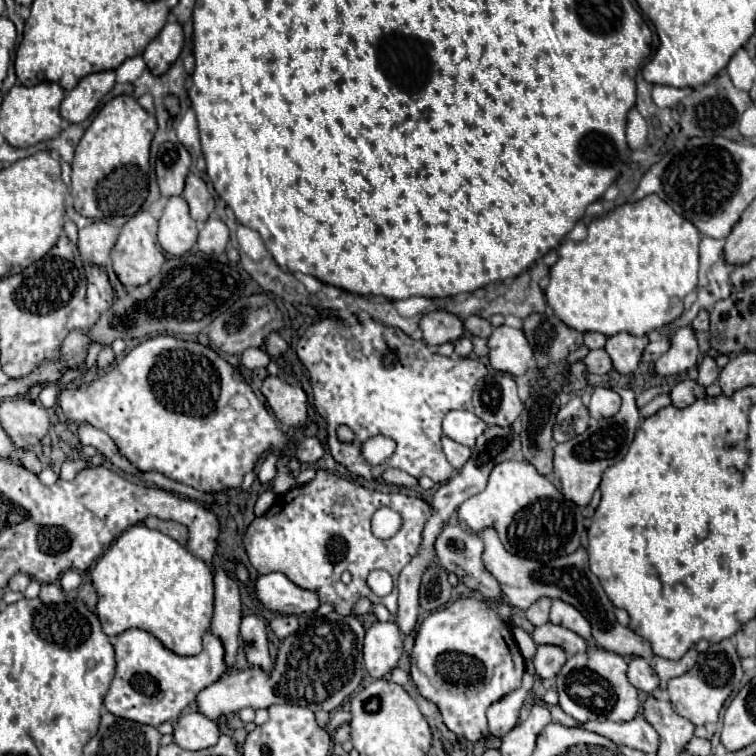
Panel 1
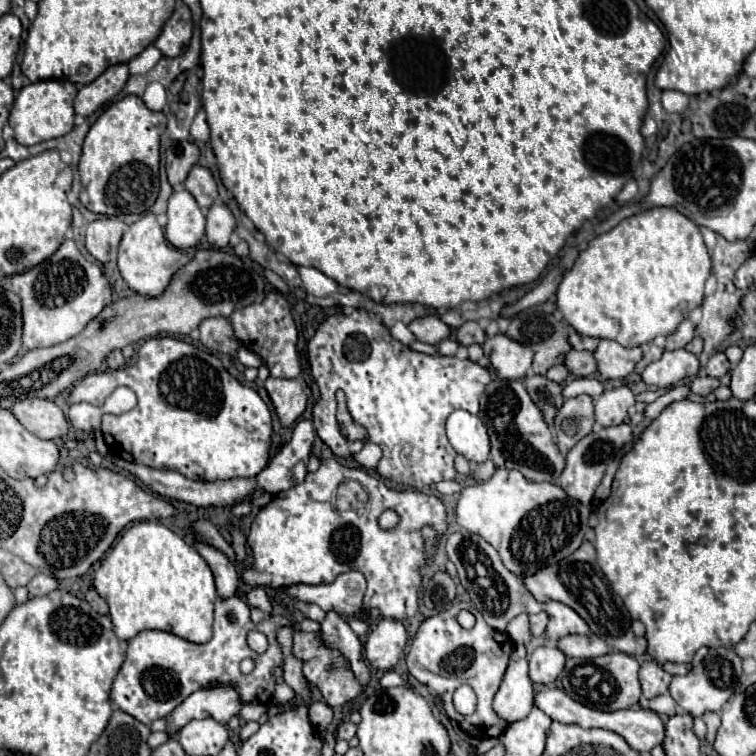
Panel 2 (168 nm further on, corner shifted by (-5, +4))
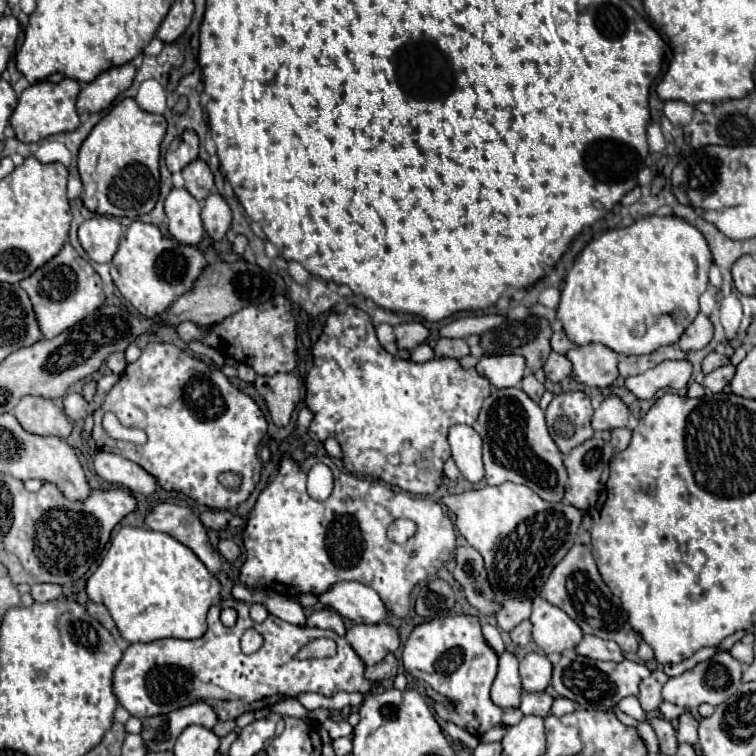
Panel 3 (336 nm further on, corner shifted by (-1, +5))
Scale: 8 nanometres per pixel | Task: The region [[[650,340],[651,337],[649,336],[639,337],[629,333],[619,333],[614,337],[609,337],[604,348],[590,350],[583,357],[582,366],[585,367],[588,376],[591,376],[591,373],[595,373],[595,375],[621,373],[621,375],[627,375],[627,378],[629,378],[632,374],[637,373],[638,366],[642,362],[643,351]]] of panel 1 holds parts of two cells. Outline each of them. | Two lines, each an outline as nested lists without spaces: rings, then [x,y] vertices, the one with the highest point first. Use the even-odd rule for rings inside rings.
[[[619,333],[609,337],[604,348],[610,357],[610,363],[613,364],[613,373],[627,375],[627,378],[637,373],[643,351],[650,340],[649,336],[639,337],[629,333]]]
[[[605,348],[590,350],[583,357],[582,366],[585,367],[588,376],[591,376],[591,373],[595,375],[613,373],[613,364],[610,363],[610,357],[606,354]]]

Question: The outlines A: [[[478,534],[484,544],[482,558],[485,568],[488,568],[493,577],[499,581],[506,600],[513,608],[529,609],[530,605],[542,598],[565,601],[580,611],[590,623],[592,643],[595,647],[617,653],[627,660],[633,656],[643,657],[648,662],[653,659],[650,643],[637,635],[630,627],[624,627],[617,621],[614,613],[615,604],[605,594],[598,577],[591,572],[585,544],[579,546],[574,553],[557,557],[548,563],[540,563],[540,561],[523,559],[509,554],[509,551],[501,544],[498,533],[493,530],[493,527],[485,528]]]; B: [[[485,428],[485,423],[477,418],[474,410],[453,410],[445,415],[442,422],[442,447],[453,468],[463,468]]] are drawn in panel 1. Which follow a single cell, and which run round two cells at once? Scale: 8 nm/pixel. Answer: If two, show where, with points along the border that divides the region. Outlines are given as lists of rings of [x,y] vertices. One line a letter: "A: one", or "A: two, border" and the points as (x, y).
A: one
B: two, border (443, 436), (448, 436), (454, 442), (459, 442), (472, 450)

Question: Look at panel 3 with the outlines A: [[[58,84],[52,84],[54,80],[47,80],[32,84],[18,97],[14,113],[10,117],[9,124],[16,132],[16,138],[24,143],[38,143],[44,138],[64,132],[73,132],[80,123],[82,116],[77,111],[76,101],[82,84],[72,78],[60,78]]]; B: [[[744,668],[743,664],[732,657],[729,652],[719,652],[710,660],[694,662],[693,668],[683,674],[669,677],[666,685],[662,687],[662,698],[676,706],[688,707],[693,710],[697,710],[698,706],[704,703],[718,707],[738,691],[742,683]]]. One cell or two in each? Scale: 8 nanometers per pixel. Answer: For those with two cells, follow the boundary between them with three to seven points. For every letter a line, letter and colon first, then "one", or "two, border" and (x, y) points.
A: one
B: one

